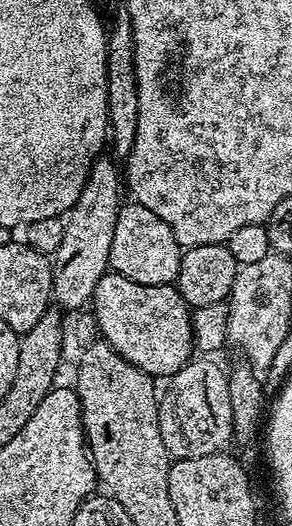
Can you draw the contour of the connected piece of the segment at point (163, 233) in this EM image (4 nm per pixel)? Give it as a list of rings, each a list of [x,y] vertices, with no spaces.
[[[134,202],[124,203],[120,207],[117,226],[113,226],[113,246],[109,246],[110,271],[145,286],[175,284],[182,257],[183,252],[171,233],[171,227],[161,222],[153,210],[145,210],[145,206]]]

